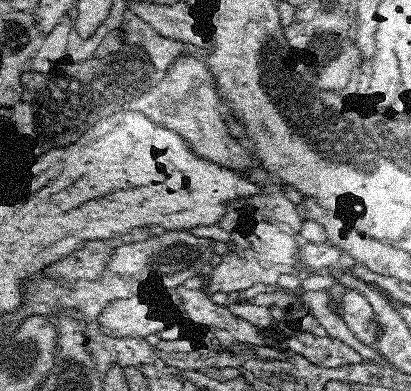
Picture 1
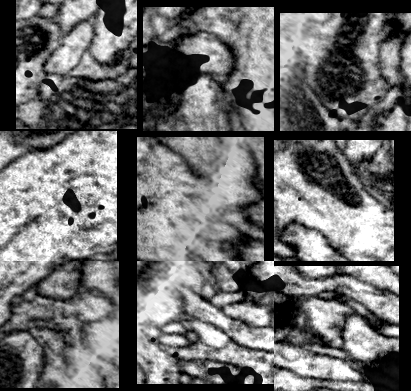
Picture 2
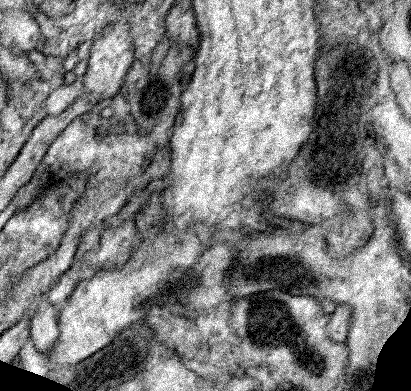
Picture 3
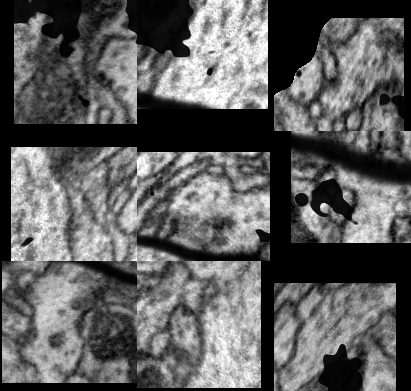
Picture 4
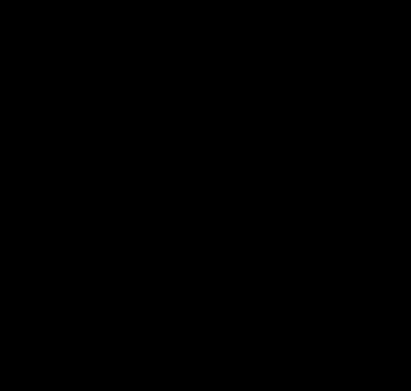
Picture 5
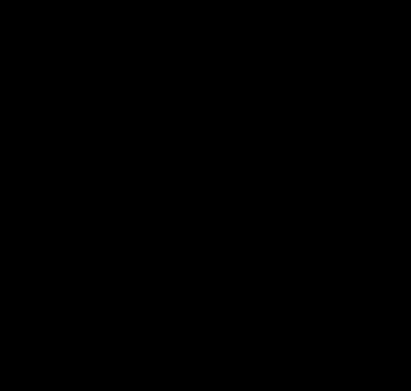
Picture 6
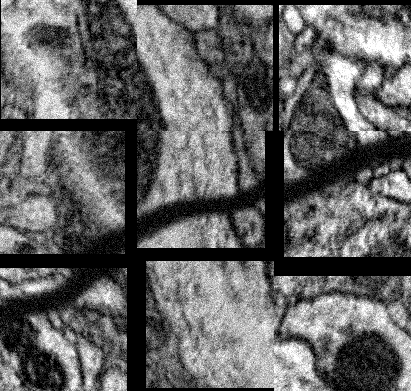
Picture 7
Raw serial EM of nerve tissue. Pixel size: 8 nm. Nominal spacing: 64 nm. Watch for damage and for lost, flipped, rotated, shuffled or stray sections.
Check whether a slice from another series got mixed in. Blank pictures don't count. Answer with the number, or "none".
none

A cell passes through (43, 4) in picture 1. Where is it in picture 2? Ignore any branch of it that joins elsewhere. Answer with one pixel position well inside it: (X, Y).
(84, 5)

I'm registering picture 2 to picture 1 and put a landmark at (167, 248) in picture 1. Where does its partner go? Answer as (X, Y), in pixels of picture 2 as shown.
(142, 266)

